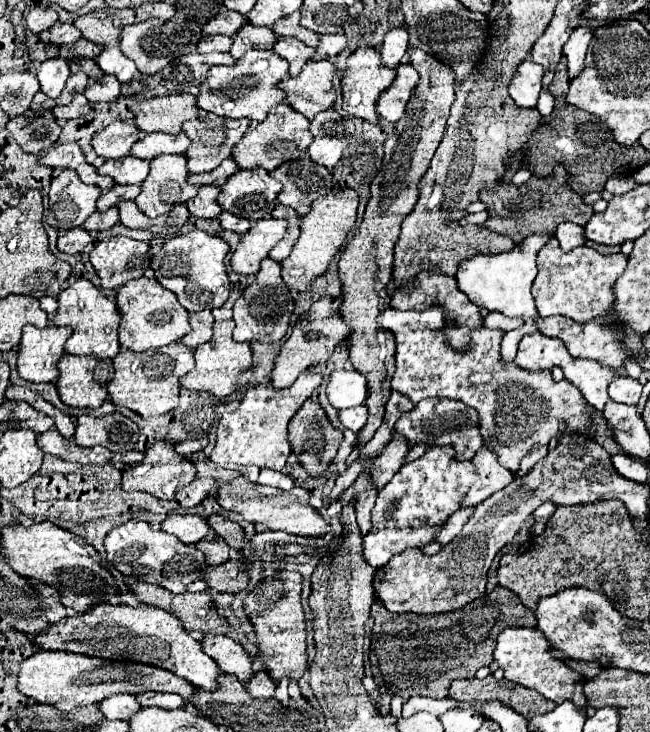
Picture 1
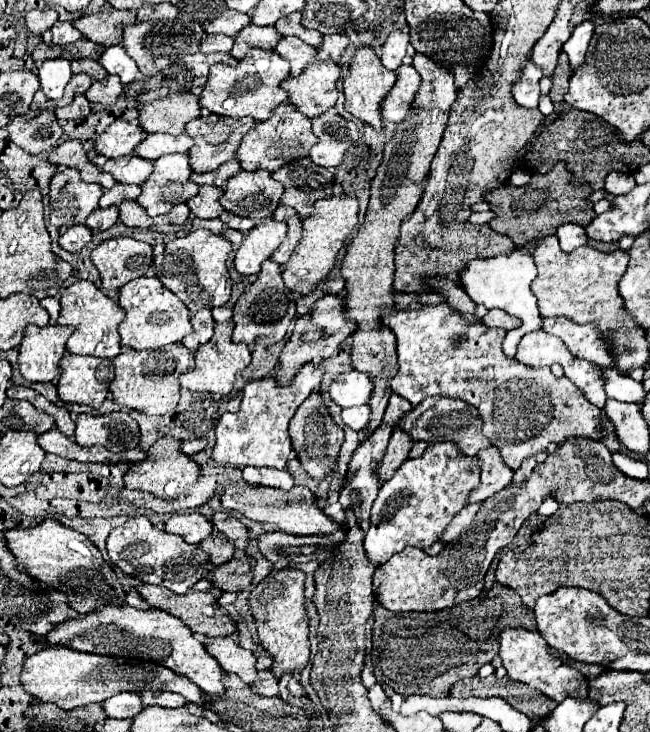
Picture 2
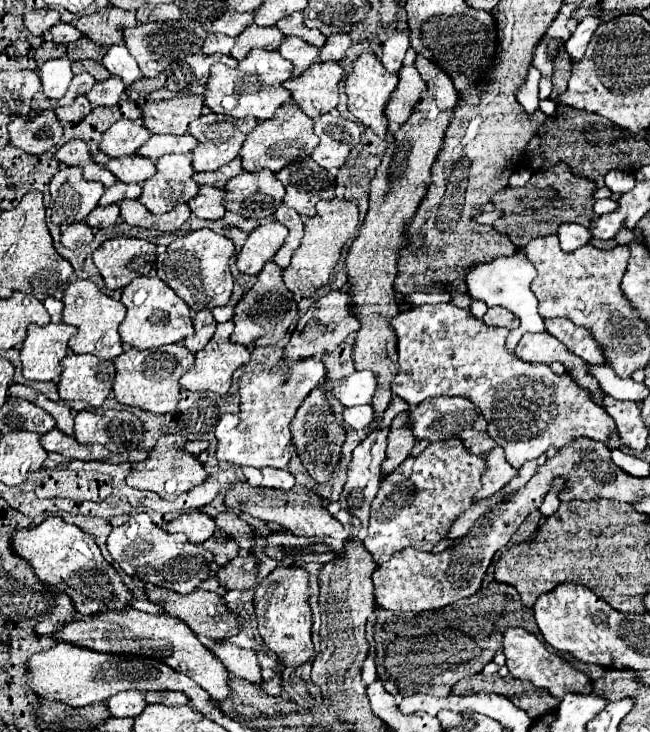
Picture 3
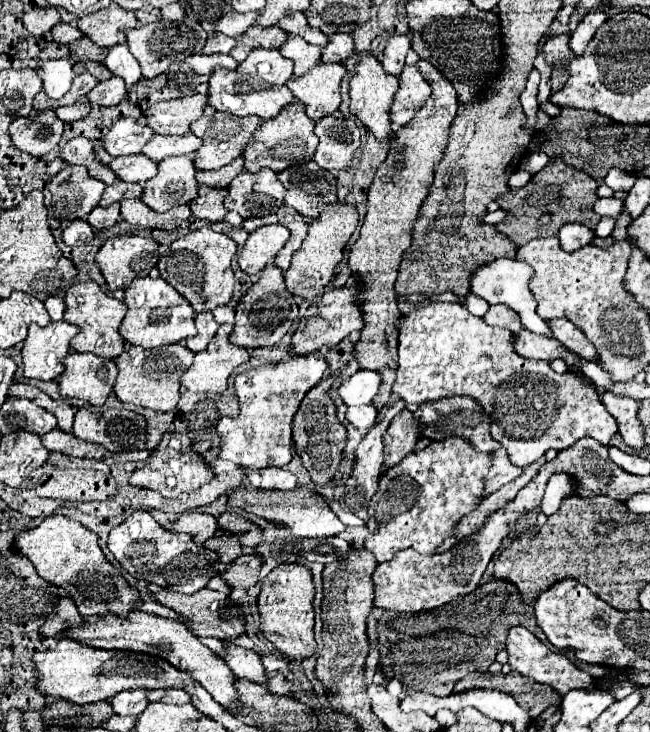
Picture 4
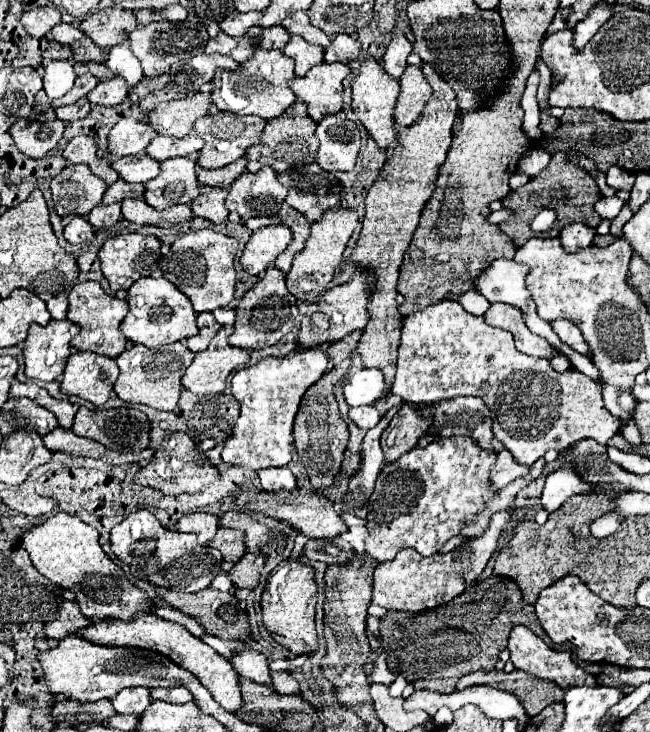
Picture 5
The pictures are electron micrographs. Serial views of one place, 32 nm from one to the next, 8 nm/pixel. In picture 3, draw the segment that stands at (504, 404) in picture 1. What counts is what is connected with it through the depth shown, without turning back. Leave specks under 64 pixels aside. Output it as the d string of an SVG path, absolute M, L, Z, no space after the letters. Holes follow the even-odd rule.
M454 304L416 306L408 312L400 312L398 316L394 316L390 324L398 336L400 364L400 370L392 380L392 392L404 398L410 406L416 406L426 398L436 396L460 396L472 400L472 404L480 408L488 422L488 436L504 448L504 456L514 468L520 468L526 460L536 460L550 446L562 448L580 436L606 444L608 436L614 432L616 424L612 424L612 418L604 412L602 406L594 404L584 392L584 388L580 388L572 378L568 378L568 374L556 376L550 366L526 364L514 354L506 352L506 328L490 328L482 320L470 316L466 310L456 308Z

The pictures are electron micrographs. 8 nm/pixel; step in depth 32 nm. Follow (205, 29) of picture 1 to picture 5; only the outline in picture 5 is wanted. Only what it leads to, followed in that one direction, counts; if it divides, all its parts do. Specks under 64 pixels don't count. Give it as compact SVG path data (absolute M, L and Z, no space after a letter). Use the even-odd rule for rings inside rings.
M230 12L220 24L218 28L228 34L228 36L244 36L244 32L248 32L250 26L256 26L258 20L260 20L262 12L246 12L246 14L240 14L240 12Z

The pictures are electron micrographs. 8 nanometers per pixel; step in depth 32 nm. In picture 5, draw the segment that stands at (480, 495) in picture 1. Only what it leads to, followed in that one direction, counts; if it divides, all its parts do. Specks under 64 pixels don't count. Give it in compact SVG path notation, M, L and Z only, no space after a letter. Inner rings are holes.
M500 450L496 454L496 462L494 462L494 468L490 472L490 484L492 484L494 490L500 490L506 484L510 484L512 480L524 476L528 470L530 470L530 466L516 464L508 450Z

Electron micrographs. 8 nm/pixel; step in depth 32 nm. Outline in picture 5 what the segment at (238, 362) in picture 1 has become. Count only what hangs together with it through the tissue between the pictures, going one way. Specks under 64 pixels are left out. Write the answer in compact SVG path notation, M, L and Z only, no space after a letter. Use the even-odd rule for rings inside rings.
M220 328L220 332L212 338L210 346L194 356L190 368L186 368L182 376L182 386L194 394L216 392L222 394L226 388L228 376L242 364L250 360L244 348L236 348L228 344L228 336L232 328Z

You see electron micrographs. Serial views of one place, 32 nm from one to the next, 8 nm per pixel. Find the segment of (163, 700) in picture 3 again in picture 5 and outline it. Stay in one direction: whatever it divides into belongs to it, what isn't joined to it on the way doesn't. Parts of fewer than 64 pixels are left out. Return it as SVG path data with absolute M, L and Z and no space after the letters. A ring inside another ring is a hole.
M182 686L156 688L156 690L150 690L150 696L152 696L152 700L166 700L166 702L172 702L172 704L182 704L182 702L192 700L192 694L188 690L184 690Z

